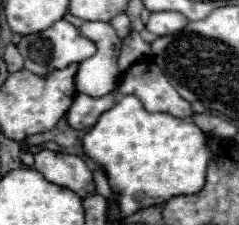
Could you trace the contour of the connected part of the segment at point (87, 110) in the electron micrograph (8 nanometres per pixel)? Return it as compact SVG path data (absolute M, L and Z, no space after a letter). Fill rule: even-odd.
M81 93L75 95L73 99L73 105L71 109L67 111L67 123L77 129L77 131L83 131L83 129L91 129L97 119L115 105L115 95L109 93L105 97L99 97L99 99L93 99L93 97L85 97Z

